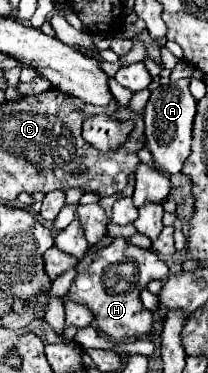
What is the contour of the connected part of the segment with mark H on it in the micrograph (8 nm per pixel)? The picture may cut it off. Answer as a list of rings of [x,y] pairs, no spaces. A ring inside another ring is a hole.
[[[116,238],[112,240],[112,244],[108,244],[96,254],[92,264],[86,266],[86,270],[82,270],[74,278],[64,300],[72,300],[86,306],[94,314],[92,326],[100,334],[116,342],[126,342],[130,338],[144,340],[152,334],[154,316],[142,306],[140,292],[148,286],[150,280],[162,280],[164,276],[168,276],[168,266],[164,260],[158,258],[154,250],[144,250],[128,244],[124,238]]]

